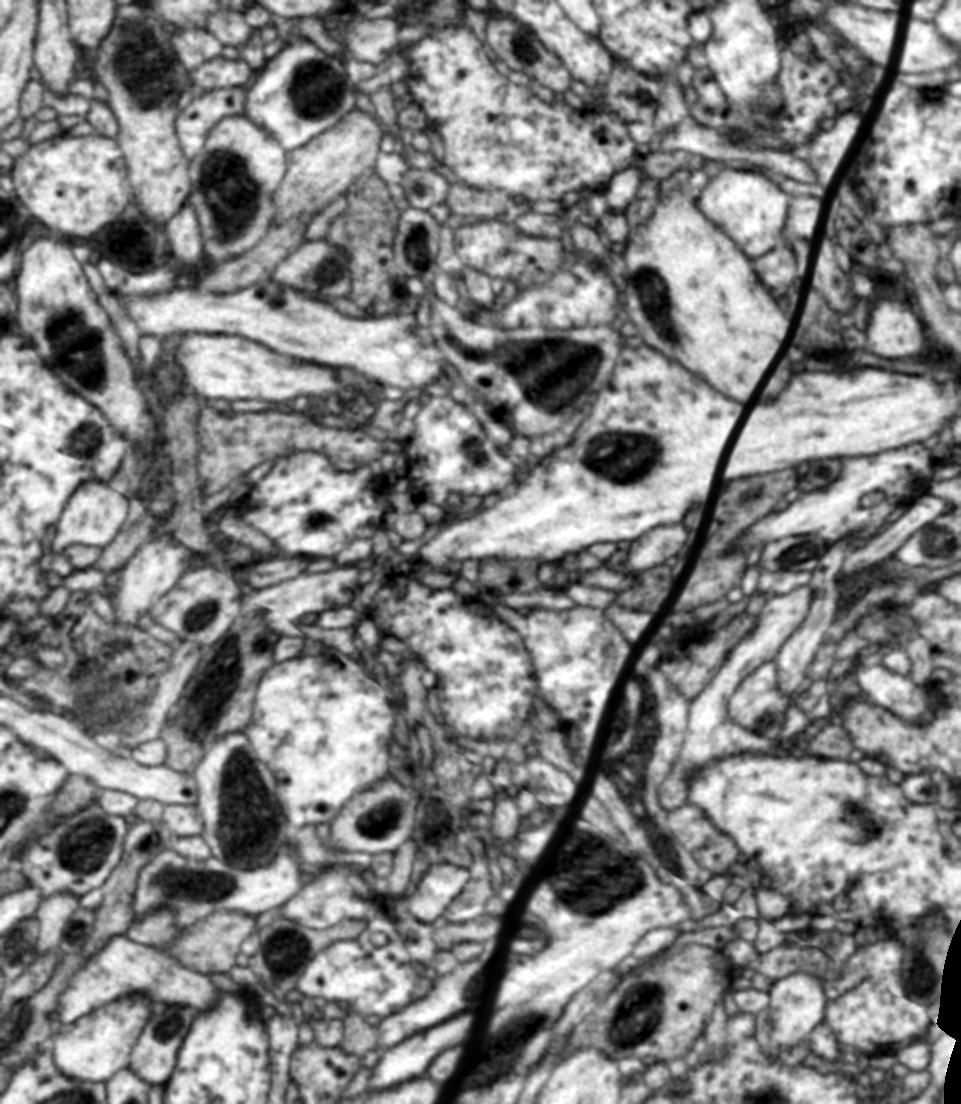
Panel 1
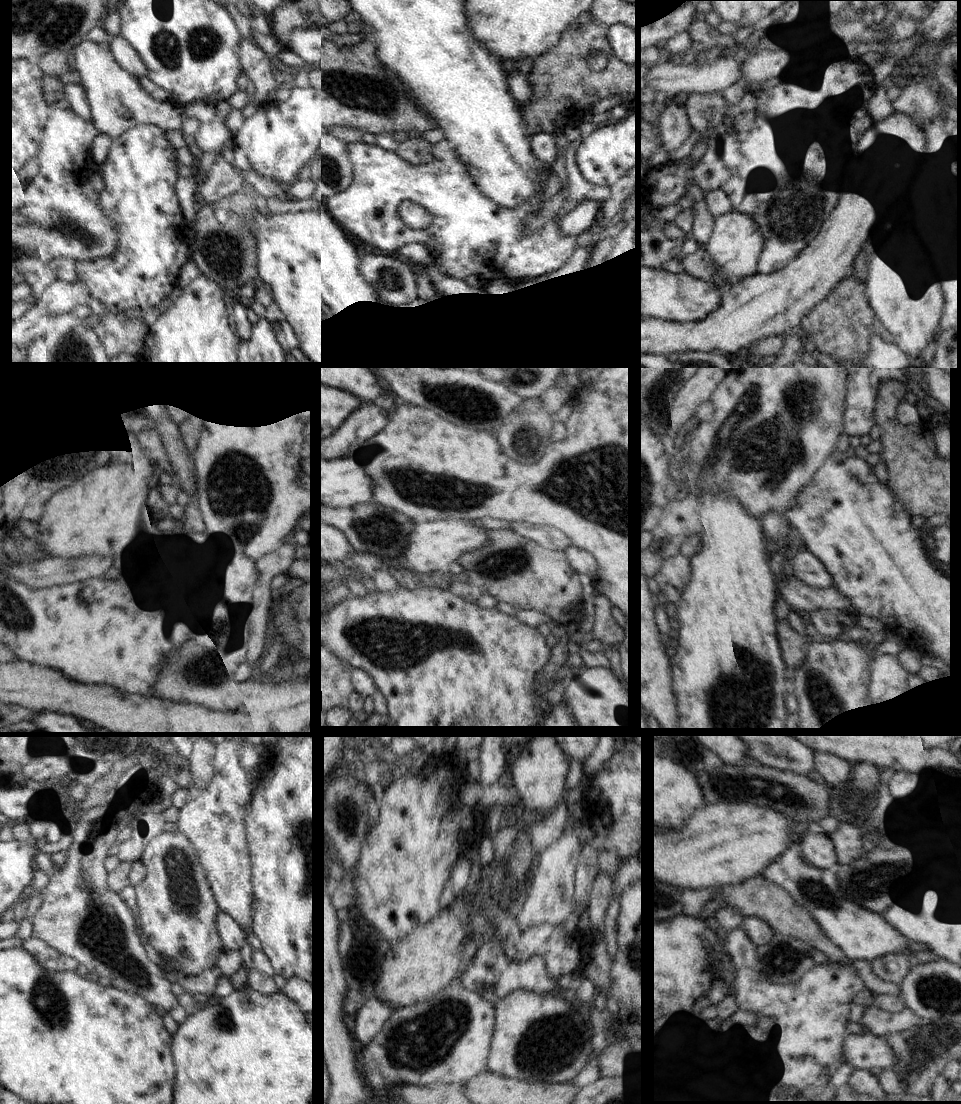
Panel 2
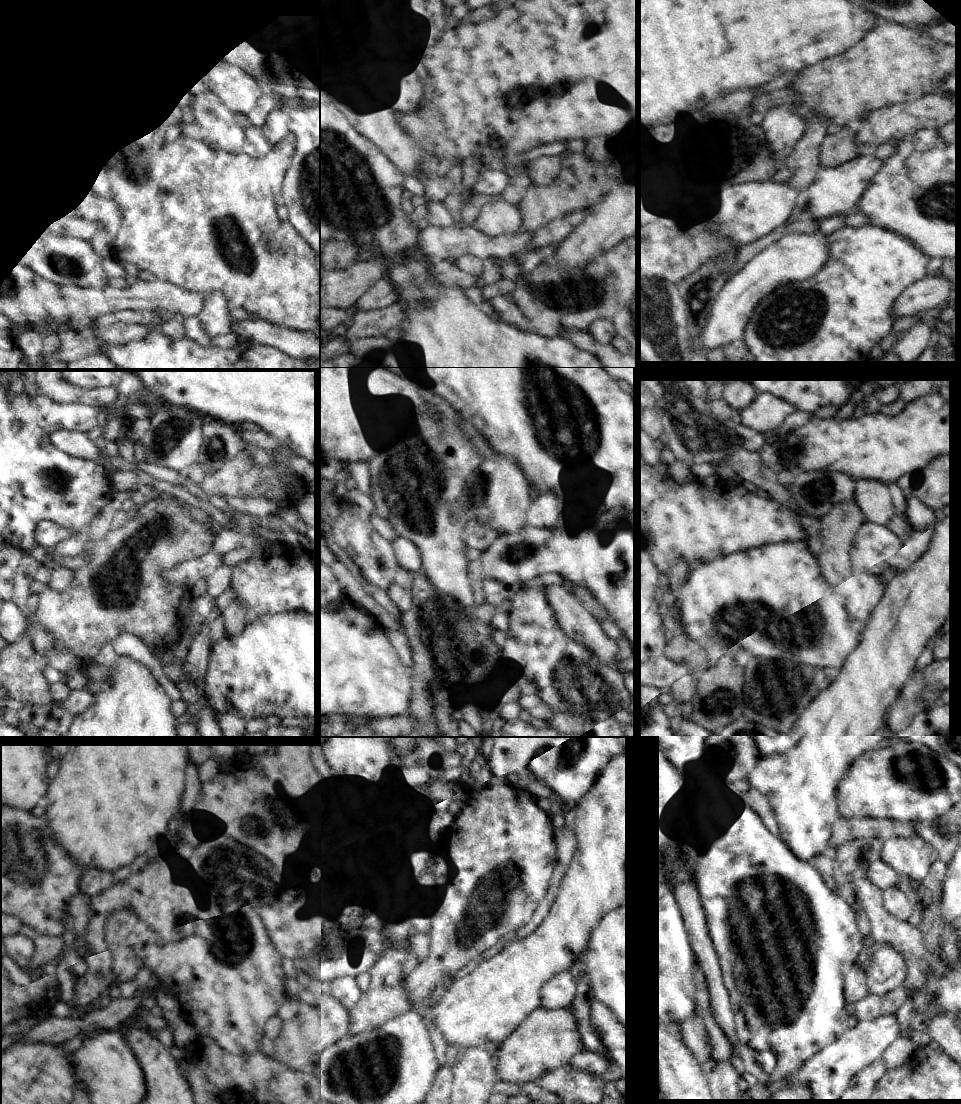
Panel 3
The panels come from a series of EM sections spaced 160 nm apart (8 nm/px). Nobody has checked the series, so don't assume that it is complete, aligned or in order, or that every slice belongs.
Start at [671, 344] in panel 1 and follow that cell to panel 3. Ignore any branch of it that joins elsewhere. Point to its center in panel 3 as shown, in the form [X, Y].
[121, 778]

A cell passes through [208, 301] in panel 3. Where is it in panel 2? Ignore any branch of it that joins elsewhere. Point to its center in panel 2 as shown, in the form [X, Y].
[886, 684]

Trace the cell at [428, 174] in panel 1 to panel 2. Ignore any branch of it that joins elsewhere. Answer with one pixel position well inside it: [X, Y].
[201, 762]

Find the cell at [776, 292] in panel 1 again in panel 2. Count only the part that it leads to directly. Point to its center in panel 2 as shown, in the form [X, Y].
[609, 9]

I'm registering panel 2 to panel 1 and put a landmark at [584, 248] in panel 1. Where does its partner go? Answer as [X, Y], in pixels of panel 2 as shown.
[218, 956]

